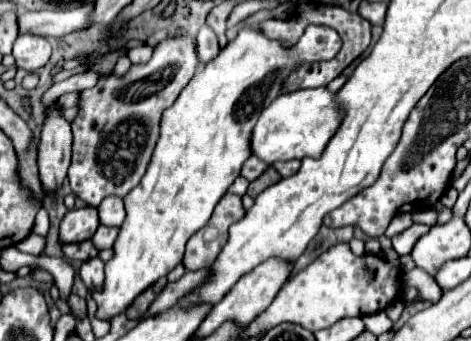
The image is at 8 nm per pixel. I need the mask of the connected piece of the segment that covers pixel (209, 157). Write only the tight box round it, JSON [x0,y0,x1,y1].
[94,24,342,320]

